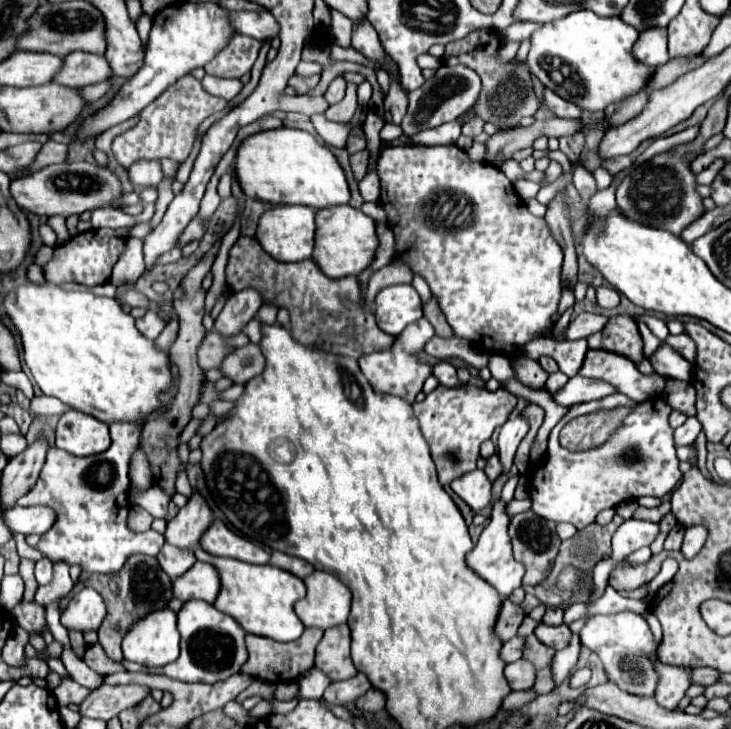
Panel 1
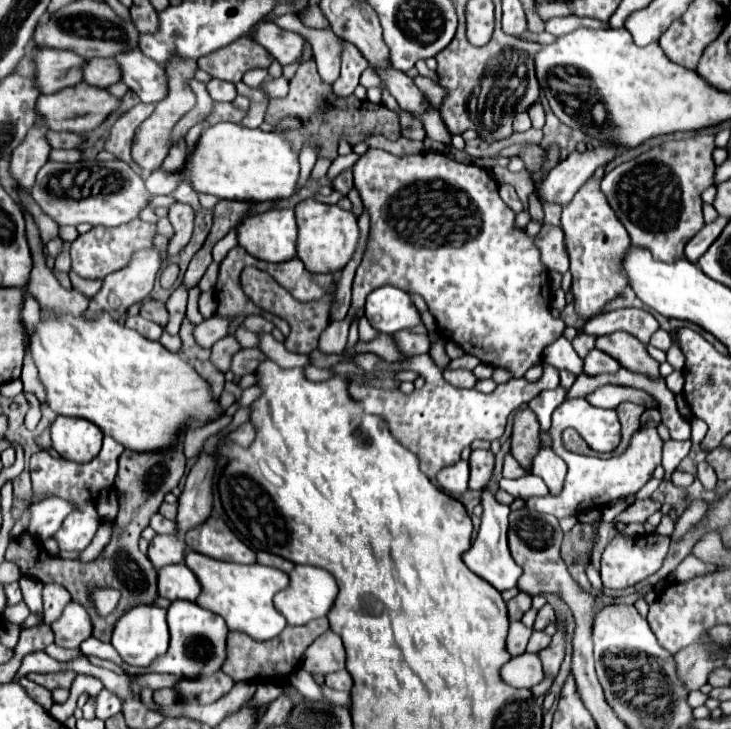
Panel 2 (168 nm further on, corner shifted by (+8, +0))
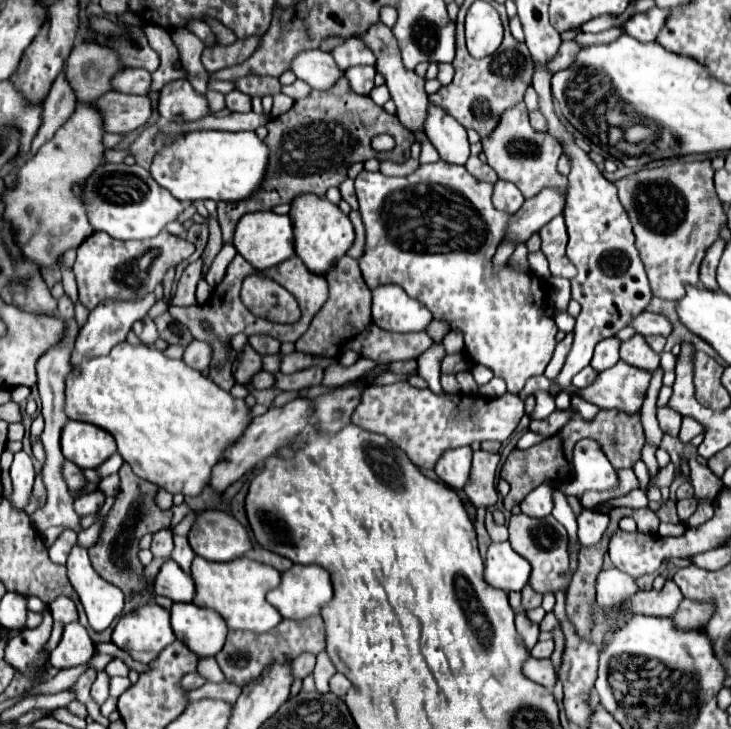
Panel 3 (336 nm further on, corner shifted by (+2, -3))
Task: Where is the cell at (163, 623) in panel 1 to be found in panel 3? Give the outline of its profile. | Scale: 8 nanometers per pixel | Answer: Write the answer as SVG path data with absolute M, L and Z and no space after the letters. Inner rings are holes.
M154 602L122 614L112 632L112 642L144 664L174 640L176 636L170 628L170 612Z

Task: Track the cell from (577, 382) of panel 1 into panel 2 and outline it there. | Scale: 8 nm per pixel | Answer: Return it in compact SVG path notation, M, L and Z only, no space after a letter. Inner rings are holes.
M602 385L598 389L592 391L592 395L586 395L586 401L590 405L596 405L596 407L618 407L620 403L624 401L630 401L630 403L642 403L646 405L648 409L650 407L658 407L654 403L654 399L646 393L646 391L638 391L636 387L618 387L618 385Z

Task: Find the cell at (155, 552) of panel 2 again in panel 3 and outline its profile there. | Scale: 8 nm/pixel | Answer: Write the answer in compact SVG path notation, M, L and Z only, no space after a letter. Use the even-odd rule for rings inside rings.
M158 530L156 534L152 534L150 550L152 550L154 558L158 558L158 556L168 558L172 554L172 548L174 548L174 544L172 544L172 532L170 530Z

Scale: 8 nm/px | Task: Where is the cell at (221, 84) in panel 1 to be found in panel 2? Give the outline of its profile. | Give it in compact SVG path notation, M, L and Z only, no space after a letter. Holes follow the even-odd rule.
M210 79L206 83L206 87L214 101L234 101L234 97L236 97L236 89L232 83L226 83L220 79Z

